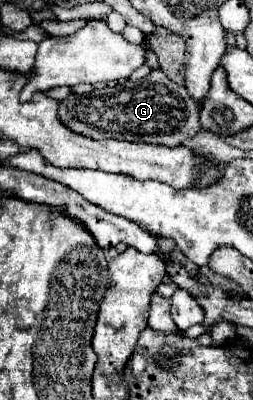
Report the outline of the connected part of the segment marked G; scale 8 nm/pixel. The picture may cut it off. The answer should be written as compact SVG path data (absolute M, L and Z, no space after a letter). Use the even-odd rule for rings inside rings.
M159 67L139 81L127 81L117 87L95 89L89 95L71 93L59 101L59 119L71 131L89 139L123 139L151 145L179 147L185 139L199 133L199 105L195 105L183 85L173 83Z

